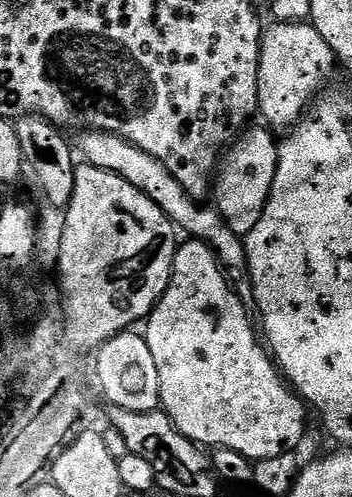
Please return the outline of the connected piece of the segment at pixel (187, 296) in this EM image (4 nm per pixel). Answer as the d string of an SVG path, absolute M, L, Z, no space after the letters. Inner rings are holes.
M185 241L180 244L175 253L173 262L173 272L169 278L167 289L163 297L158 299L153 312L143 327L143 334L147 345L151 349L151 357L155 357L155 369L159 369L159 393L161 394L160 410L168 415L169 419L191 442L200 445L205 449L235 449L235 453L243 453L251 461L266 459L267 457L279 457L296 452L297 446L305 439L305 411L306 404L300 395L293 390L292 386L283 378L276 362L271 358L270 352L263 346L262 340L253 332L253 327L249 324L250 312L241 304L240 297L231 286L224 270L219 266L216 254L208 243L200 241Z

